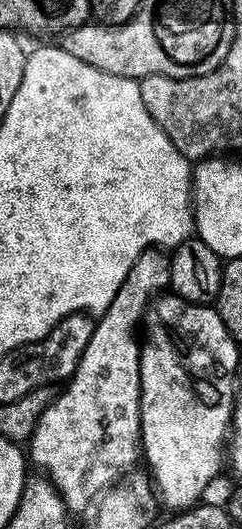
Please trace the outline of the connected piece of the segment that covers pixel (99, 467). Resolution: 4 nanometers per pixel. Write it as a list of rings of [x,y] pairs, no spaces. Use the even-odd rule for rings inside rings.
[[[150,248],[141,253],[135,264],[131,264],[131,272],[127,272],[127,280],[123,280],[119,292],[115,292],[115,300],[111,300],[111,304],[94,321],[91,340],[87,340],[87,348],[83,348],[83,356],[75,368],[73,377],[64,383],[65,391],[50,401],[43,416],[39,416],[33,435],[29,438],[27,454],[32,465],[34,462],[41,469],[38,471],[59,491],[66,511],[88,511],[95,500],[100,499],[109,487],[116,486],[136,467],[133,465],[139,462],[142,348],[139,331],[142,329],[149,303],[158,294],[170,289],[169,260],[170,255],[164,249]]]

